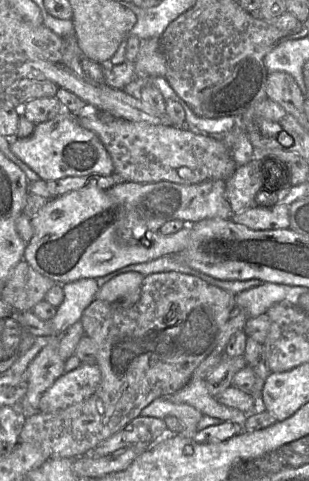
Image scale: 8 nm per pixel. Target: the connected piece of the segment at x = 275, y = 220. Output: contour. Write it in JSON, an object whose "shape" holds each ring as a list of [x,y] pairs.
{"shape":[[[285,202],[270,207],[251,207],[232,214],[232,221],[253,230],[289,228],[289,207]]]}

